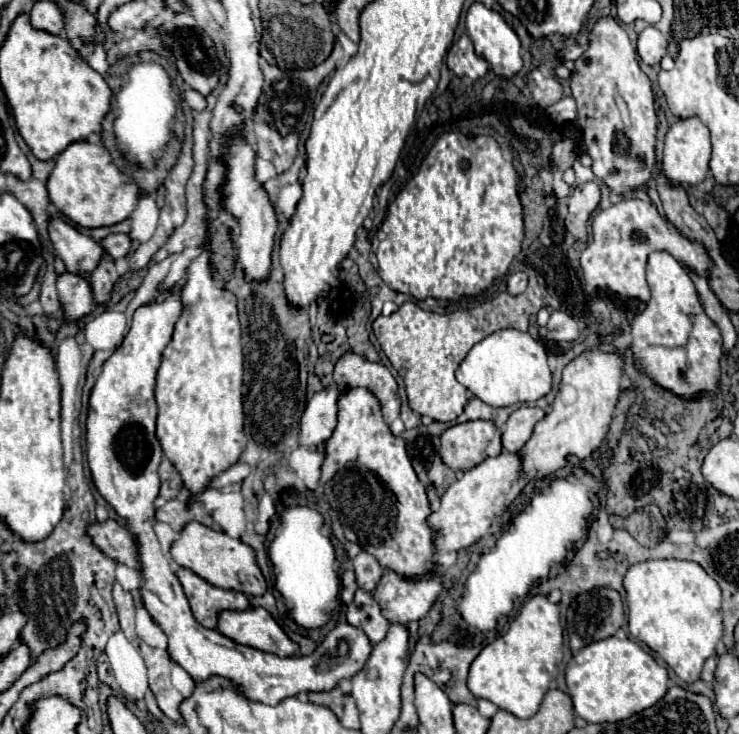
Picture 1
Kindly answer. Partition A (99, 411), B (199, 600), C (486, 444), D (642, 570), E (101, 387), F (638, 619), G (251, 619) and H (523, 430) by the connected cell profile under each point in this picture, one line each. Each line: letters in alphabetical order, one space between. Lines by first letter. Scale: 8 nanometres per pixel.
A E
B
C
D F
G
H

